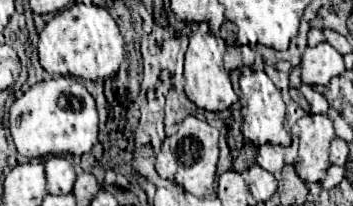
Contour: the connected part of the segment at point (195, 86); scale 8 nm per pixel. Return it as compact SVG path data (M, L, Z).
M199 23L197 31L189 39L189 49L184 56L184 76L187 79L185 93L187 97L205 111L223 111L229 109L233 103L237 103L237 95L231 87L229 73L223 66L225 46L220 46L218 40L209 33L209 25Z

